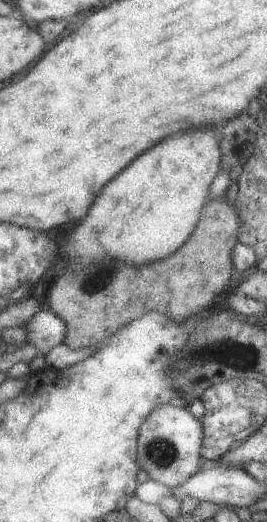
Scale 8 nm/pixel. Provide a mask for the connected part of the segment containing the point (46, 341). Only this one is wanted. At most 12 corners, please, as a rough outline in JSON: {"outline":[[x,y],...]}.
{"outline":[[40,308],[23,323],[25,341],[43,357],[61,343],[66,329]]}

